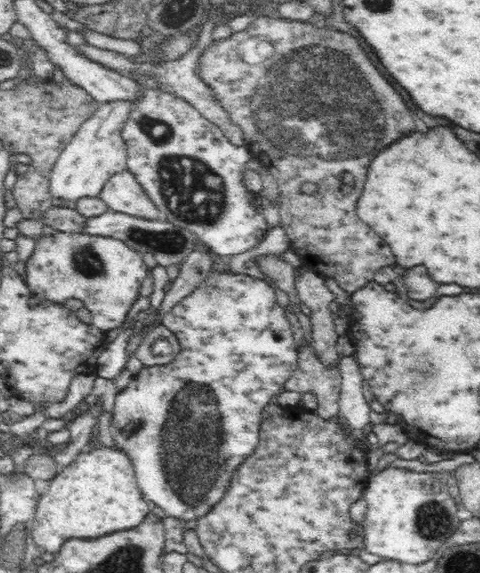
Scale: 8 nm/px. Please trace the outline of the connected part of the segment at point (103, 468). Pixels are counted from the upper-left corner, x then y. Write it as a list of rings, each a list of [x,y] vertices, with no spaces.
[[[104,446],[94,448],[88,453],[79,453],[68,467],[59,469],[55,477],[50,480],[46,494],[38,497],[31,534],[38,547],[55,554],[66,539],[72,537],[90,539],[94,535],[108,535],[110,531],[129,530],[131,527],[139,526],[149,513],[148,504],[138,491],[129,455],[126,455],[121,448]]]

